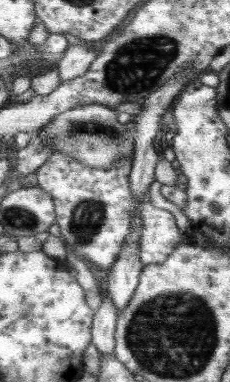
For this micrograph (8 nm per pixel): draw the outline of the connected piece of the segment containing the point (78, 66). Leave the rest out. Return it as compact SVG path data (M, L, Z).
M69 45L57 60L57 70L59 70L60 81L70 81L75 77L80 77L89 69L91 62L97 58L98 52L89 46Z

